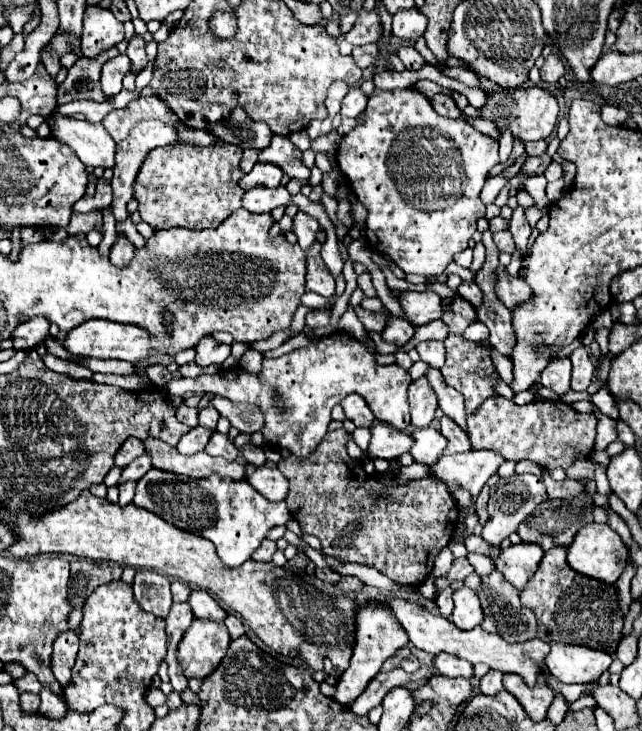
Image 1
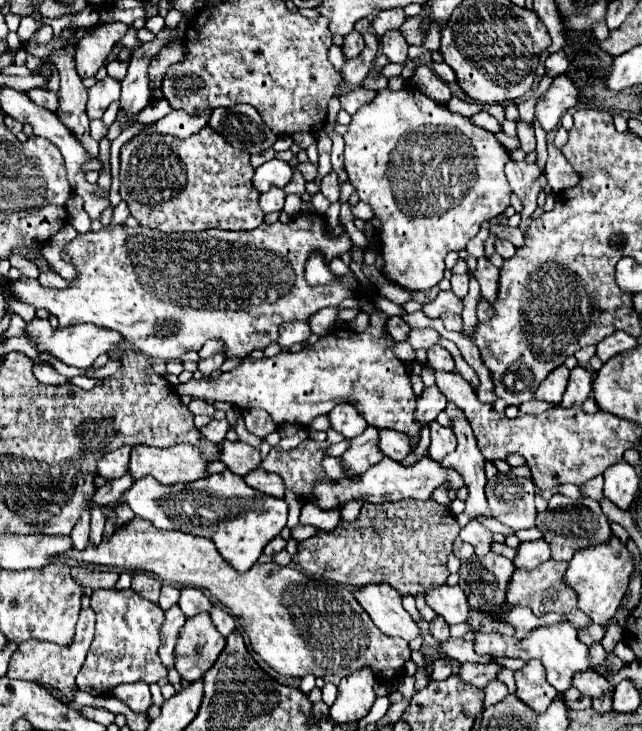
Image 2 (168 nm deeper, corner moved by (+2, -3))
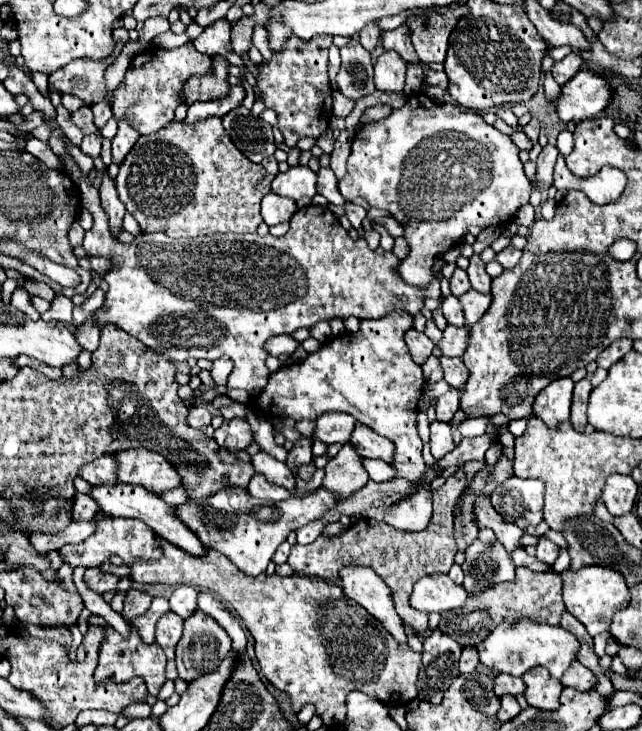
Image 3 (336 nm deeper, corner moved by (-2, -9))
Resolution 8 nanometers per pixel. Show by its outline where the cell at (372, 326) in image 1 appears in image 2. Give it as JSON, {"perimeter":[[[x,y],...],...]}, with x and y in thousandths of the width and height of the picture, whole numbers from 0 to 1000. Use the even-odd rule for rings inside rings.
{"perimeter":[[[607,432],[604,440],[601,440],[601,451],[617,468],[626,468],[626,465],[632,465],[632,460],[639,454],[639,446],[623,432]]]}

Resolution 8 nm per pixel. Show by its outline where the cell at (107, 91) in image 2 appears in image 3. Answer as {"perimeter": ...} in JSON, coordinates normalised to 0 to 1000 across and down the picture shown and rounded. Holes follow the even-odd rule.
{"perimeter":[[[143,183],[143,186],[131,186],[131,194],[125,197],[125,205],[140,216],[153,216],[156,213],[156,200],[159,200],[159,186]]]}

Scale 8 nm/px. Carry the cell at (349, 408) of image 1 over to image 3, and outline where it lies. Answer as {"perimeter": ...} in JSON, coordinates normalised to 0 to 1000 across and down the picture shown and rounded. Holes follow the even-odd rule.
{"perimeter":[[[508,564],[489,577],[489,599],[495,599],[505,607],[520,607],[520,605],[539,607],[548,594],[551,577],[555,575],[545,566]]]}

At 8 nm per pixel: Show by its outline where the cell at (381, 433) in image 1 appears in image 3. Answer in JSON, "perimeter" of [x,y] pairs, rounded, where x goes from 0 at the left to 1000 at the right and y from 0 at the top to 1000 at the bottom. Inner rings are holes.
{"perimeter":[[[536,607],[526,624],[508,635],[505,646],[508,651],[502,657],[502,665],[514,670],[523,684],[542,681],[576,657],[573,646],[564,637],[564,627],[542,607]]]}

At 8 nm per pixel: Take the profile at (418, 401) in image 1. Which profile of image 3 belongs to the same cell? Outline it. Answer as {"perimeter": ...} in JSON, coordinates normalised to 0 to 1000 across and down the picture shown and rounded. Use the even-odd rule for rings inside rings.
{"perimeter":[[[698,534],[695,539],[688,539],[679,550],[679,575],[701,577],[713,561],[713,547],[717,547],[713,534]]]}

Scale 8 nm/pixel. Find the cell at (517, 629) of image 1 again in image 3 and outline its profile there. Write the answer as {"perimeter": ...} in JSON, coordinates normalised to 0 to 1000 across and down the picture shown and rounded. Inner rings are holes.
{"perimeter":[[[738,739],[729,750],[726,750],[726,769],[720,772],[720,780],[726,785],[723,791],[723,804],[729,810],[748,810],[766,799],[779,799],[779,796],[791,796],[801,791],[801,769],[794,763],[794,758],[785,752],[785,747],[779,747],[779,741],[751,741],[751,739]]]}

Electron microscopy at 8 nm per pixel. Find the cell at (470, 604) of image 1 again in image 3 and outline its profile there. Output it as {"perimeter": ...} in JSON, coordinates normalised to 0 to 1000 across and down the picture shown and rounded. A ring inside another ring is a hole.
{"perimeter":[[[670,785],[645,799],[639,829],[654,837],[692,837],[717,832],[726,818],[723,802],[707,799],[698,785]]]}

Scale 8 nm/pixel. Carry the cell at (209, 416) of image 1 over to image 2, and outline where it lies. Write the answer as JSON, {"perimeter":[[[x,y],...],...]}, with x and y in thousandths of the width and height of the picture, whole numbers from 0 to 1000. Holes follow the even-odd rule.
{"perimeter":[[[299,547],[296,553],[293,553],[293,558],[296,558],[296,564],[299,566],[321,566],[321,569],[333,569],[333,555],[327,553],[327,550],[321,550],[321,547]]]}

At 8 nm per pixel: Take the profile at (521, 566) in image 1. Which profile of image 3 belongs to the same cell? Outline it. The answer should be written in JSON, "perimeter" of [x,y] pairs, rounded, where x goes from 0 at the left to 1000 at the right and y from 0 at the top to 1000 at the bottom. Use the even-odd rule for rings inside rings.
{"perimeter":[[[841,736],[841,741],[838,741],[838,758],[835,758],[835,763],[838,766],[844,766],[844,769],[850,769],[850,772],[863,772],[866,769],[866,763],[869,763],[869,758],[872,758],[872,747],[866,747],[860,739],[854,739],[854,736]]]}

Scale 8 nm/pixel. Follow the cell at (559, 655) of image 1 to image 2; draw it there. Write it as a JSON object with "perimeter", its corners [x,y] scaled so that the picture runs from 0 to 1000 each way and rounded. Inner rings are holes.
{"perimeter":[[[885,851],[838,859],[835,865],[829,865],[829,870],[819,870],[816,876],[801,876],[779,867],[741,867],[741,892],[763,892],[769,897],[794,897],[794,900],[816,900],[816,903],[838,900],[850,914],[854,933],[869,947],[879,947],[891,938],[894,922],[919,914],[919,895],[916,895],[919,889],[913,881],[900,876],[897,859],[888,856]]]}

